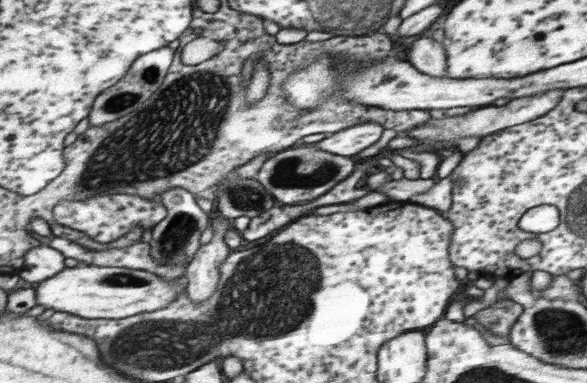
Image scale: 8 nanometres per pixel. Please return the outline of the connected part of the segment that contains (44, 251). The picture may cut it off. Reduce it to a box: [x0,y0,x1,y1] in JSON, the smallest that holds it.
[21,245,66,282]

